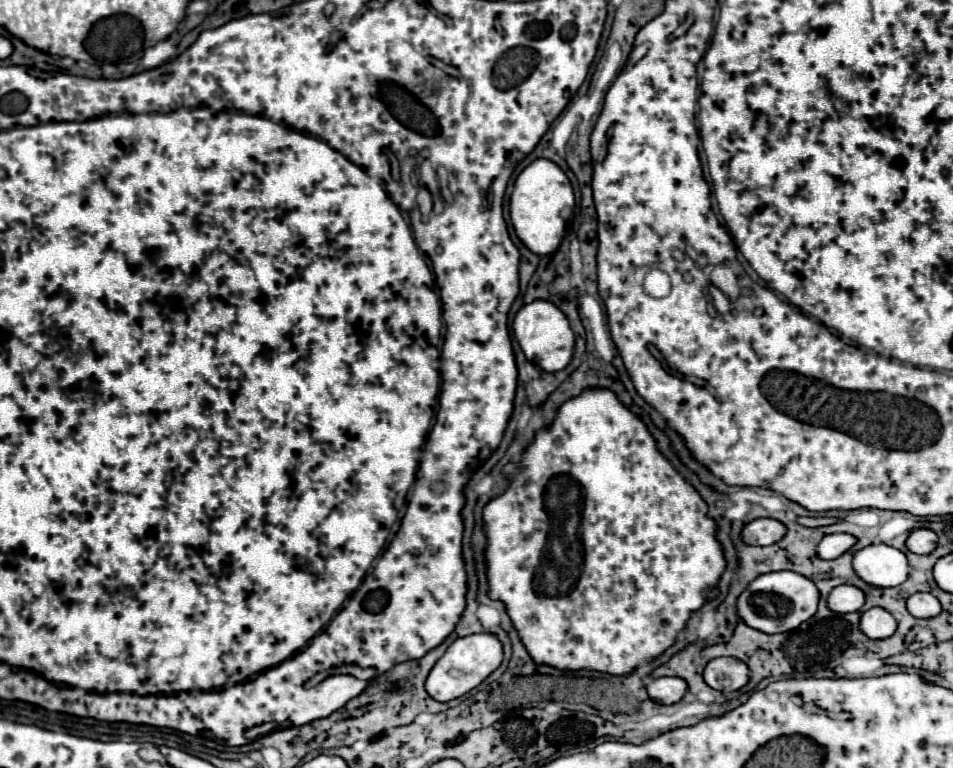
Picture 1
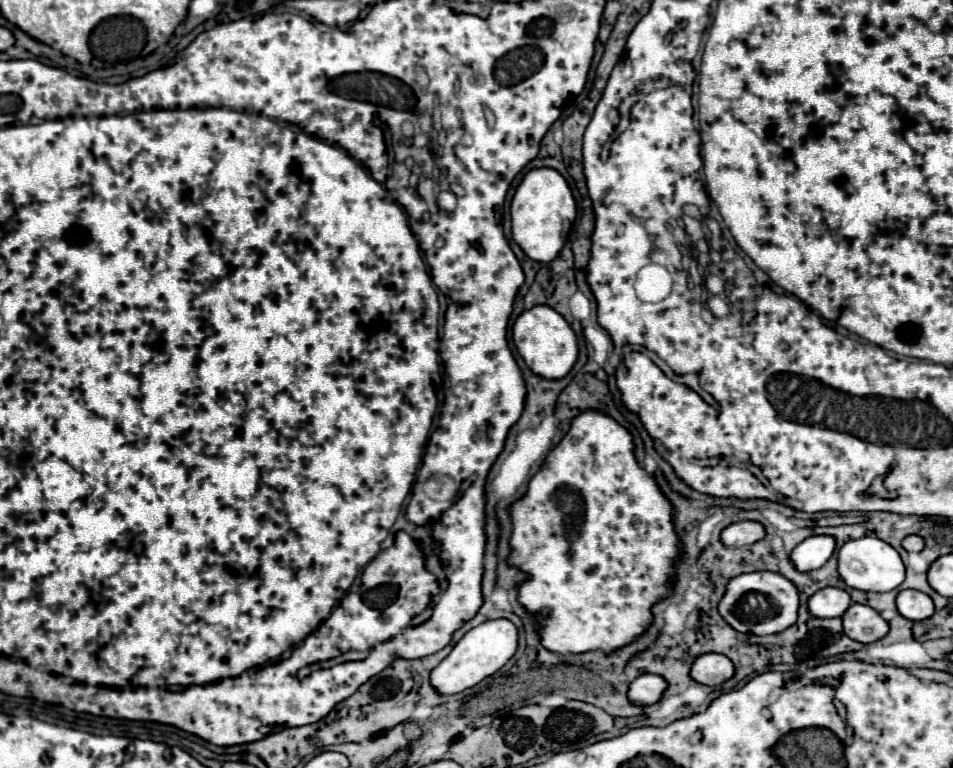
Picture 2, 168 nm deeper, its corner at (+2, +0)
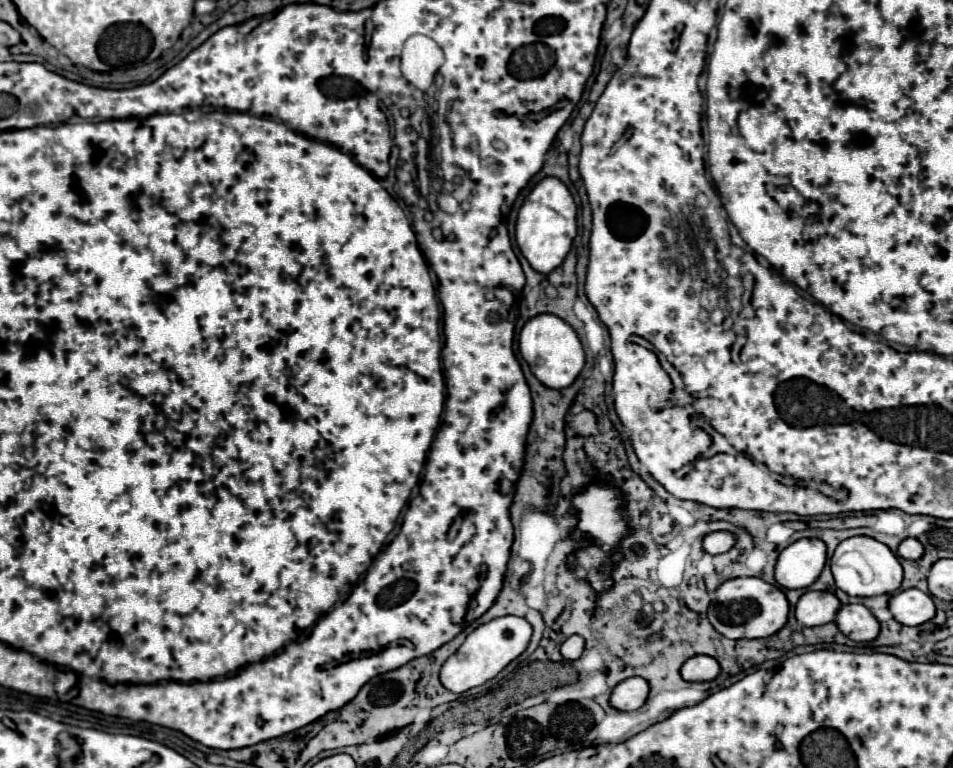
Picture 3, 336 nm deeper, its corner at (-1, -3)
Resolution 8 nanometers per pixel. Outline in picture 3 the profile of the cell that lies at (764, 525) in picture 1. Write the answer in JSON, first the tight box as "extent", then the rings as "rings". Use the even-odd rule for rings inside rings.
{"extent":[704,532,734,554],"rings":[[[712,532],[704,538],[704,550],[708,554],[724,554],[734,546],[734,534],[730,532]]]}

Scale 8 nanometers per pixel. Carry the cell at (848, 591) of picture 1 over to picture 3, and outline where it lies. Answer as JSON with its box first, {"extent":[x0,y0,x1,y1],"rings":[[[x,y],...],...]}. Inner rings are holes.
{"extent":[796,592,840,626],"rings":[[[806,592],[796,604],[796,620],[802,626],[820,626],[834,622],[840,610],[840,602],[830,592]]]}

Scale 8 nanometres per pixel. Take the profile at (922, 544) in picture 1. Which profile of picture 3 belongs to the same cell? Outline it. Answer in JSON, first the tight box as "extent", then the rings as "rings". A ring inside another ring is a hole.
{"extent":[898,538,924,560],"rings":[[[904,538],[898,546],[898,554],[906,560],[918,560],[924,554],[924,548],[916,538]]]}

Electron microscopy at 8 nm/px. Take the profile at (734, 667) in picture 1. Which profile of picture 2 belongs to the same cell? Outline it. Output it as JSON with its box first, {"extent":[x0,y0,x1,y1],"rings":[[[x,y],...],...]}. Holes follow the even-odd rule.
{"extent":[691,653,733,685],"rings":[[[705,653],[695,659],[691,665],[691,677],[703,685],[721,685],[729,677],[733,677],[733,663],[725,655]]]}

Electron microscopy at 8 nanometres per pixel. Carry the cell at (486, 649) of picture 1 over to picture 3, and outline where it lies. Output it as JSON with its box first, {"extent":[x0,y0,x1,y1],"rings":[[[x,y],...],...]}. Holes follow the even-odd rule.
{"extent":[440,616,532,692],"rings":[[[502,616],[494,618],[482,626],[478,626],[474,632],[470,632],[464,640],[464,644],[444,662],[440,670],[440,682],[450,692],[466,692],[470,688],[482,686],[490,678],[494,678],[498,672],[502,672],[512,660],[516,660],[528,646],[532,636],[532,626],[518,616]]]}

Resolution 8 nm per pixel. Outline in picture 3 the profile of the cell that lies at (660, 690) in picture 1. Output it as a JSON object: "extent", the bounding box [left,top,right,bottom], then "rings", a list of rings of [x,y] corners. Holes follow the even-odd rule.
{"extent":[610,678,650,710],"rings":[[[626,678],[624,682],[620,682],[610,698],[610,704],[616,710],[638,710],[650,692],[650,684],[644,678]]]}

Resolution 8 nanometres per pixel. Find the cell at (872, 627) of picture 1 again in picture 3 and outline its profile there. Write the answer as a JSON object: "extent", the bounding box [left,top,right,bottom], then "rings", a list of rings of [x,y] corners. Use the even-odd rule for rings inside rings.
{"extent":[836,604,880,642],"rings":[[[846,604],[836,616],[840,632],[854,642],[870,642],[880,634],[880,622],[862,604]]]}

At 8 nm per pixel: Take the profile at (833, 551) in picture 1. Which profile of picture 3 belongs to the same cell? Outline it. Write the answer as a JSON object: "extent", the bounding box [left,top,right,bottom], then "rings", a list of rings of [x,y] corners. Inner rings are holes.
{"extent":[776,538,826,588],"rings":[[[802,538],[784,548],[776,562],[776,582],[782,588],[806,588],[816,582],[826,564],[826,544]]]}

